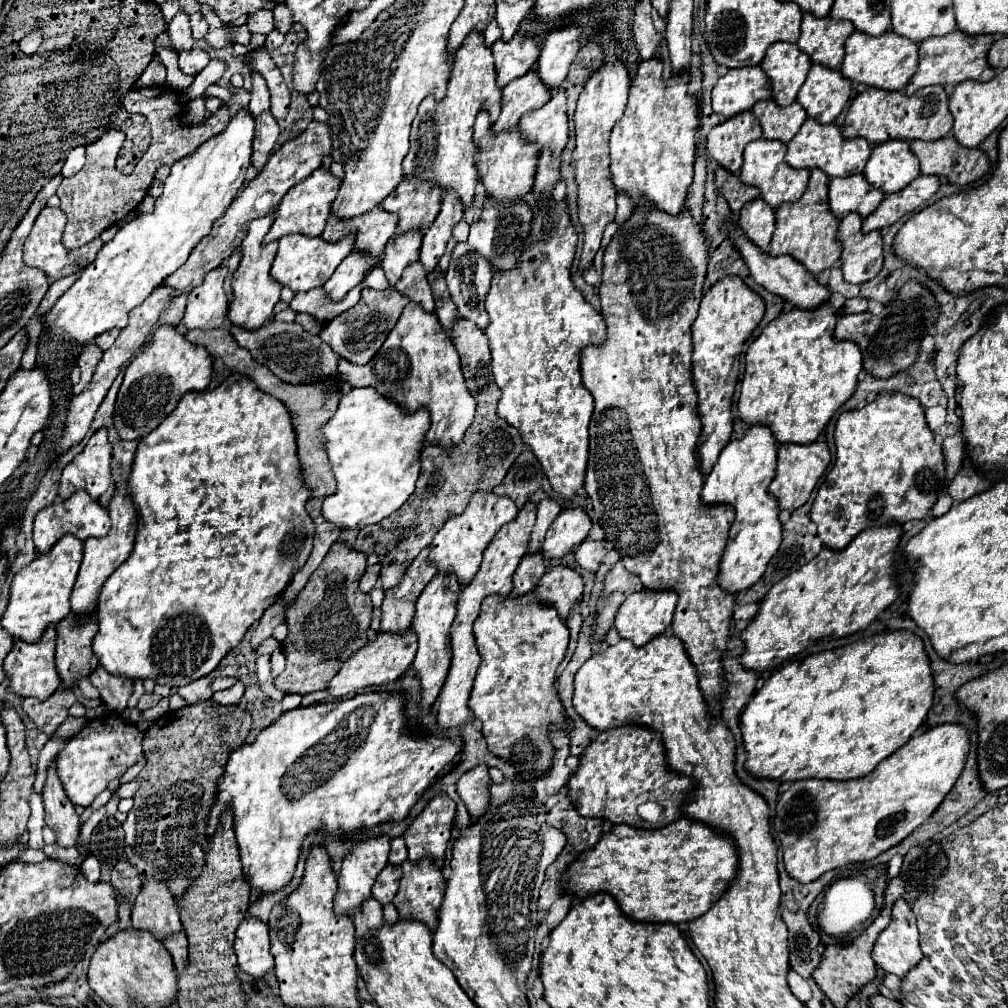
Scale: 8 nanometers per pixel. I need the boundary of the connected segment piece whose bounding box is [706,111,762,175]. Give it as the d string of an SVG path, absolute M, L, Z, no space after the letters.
M750 111L740 113L736 117L726 119L724 123L720 123L708 133L706 153L726 171L736 175L742 167L744 147L760 137L762 137L762 129L756 117Z

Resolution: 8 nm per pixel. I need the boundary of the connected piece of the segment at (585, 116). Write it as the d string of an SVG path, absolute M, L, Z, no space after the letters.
M624 61L604 63L598 71L592 73L590 81L584 85L574 113L574 123L576 123L574 163L576 163L576 183L578 183L578 209L580 209L580 223L584 227L584 251L580 259L582 271L594 261L594 255L600 249L602 231L610 221L614 221L616 215L616 187L610 175L608 141L614 123L624 113L628 89L630 89L630 75L626 63Z

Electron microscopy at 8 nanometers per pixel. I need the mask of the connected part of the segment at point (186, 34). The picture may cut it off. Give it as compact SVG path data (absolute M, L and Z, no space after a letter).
M178 13L170 23L168 23L168 37L170 37L170 45L174 51L190 51L194 45L192 39L192 31L190 31L190 21L186 13Z

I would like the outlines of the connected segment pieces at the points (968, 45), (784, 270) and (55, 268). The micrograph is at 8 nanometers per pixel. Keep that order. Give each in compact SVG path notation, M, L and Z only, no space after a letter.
M952 31L944 37L932 37L928 41L920 43L920 63L906 87L906 95L914 95L918 89L926 85L942 85L942 87L954 87L962 81L990 81L996 75L996 69L992 69L986 61L988 49L994 43L994 37L964 37L960 31Z
M730 223L730 235L736 239L736 247L744 259L744 263L750 267L750 275L754 277L754 281L758 285L762 285L764 289L768 289L774 295L780 295L782 299L790 301L794 307L798 309L816 309L820 305L824 305L826 301L830 301L830 289L822 287L814 275L810 275L804 265L800 265L794 257L772 257L766 255L764 251L756 249L752 243L748 243L748 239L744 237L744 233L740 233L740 227Z
M44 207L44 211L40 211L40 215L38 215L38 219L36 219L26 243L24 243L24 263L30 265L30 267L42 269L50 277L50 281L62 279L66 275L76 273L78 269L86 267L86 265L90 265L96 259L96 253L100 251L100 247L104 245L100 239L94 239L92 243L88 243L88 245L80 247L80 249L68 251L62 245L62 231L64 231L64 211Z

